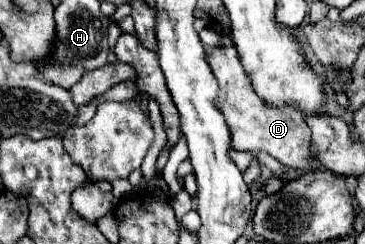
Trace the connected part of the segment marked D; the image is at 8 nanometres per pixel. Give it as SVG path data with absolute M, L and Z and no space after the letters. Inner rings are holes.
M221 45L207 53L207 63L219 83L217 105L231 129L231 145L237 151L265 151L275 157L285 167L309 171L311 163L311 131L301 117L301 111L295 105L273 107L265 103L255 91L253 85L239 61L235 45Z

